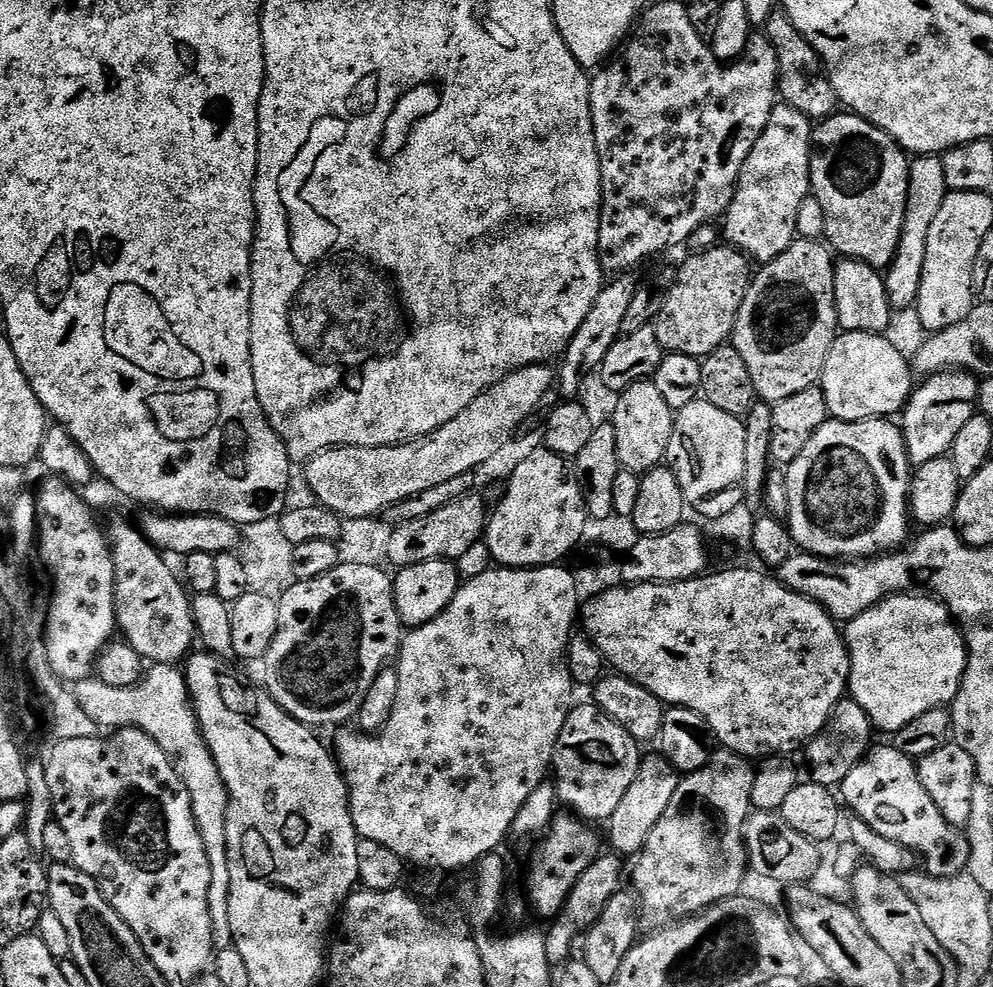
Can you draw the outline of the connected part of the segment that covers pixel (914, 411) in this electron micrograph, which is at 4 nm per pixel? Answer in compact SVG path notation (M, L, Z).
M940 370L929 375L929 380L924 380L915 385L912 395L909 396L907 404L902 409L904 416L904 428L902 424L902 443L905 453L913 465L919 466L937 459L938 452L934 449L939 446L940 439L944 436L944 431L948 428L948 423L952 420L952 411L959 404L973 403L974 386L972 390L973 378L964 370Z

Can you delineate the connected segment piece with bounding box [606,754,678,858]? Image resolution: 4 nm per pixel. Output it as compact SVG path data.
M659 754L645 755L640 767L632 774L632 781L622 794L618 806L606 821L608 840L612 843L611 851L624 858L632 858L643 847L648 831L656 825L668 809L670 798L678 783L678 772Z

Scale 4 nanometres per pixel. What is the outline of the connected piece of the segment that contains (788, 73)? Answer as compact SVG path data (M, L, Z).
M789 24L771 25L769 31L780 33L780 36L774 36L771 44L776 55L779 99L791 108L798 106L798 111L812 122L818 122L835 113L838 108L836 95L820 62L820 56L812 49L810 42L806 42L806 38L802 38L802 34L798 34L798 30L794 30Z

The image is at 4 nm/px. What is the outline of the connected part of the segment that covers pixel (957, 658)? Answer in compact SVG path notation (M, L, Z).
M888 594L883 599L877 601L876 604L859 612L852 620L847 621L846 627L843 629L842 635L848 652L848 674L846 677L846 688L850 693L850 699L858 702L862 713L865 717L872 719L872 724L876 728L881 728L885 734L897 732L906 722L912 722L914 718L918 718L923 712L929 712L931 708L938 708L947 705L952 697L956 695L957 687L960 683L960 677L964 675L964 662L966 653L964 651L964 639L960 635L957 625L954 623L952 615L948 609L940 603L939 600L931 595L912 596L916 594Z

